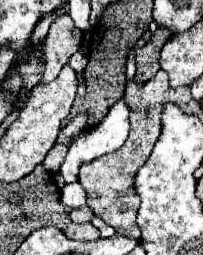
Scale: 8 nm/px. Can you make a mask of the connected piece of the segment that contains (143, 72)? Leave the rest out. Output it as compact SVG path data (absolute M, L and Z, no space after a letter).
M158 28L150 42L142 48L136 50L136 82L138 84L144 84L148 82L158 70L160 70L160 64L158 64L158 58L160 58L160 50L162 46L166 44L166 40L172 36L172 32L168 28Z

